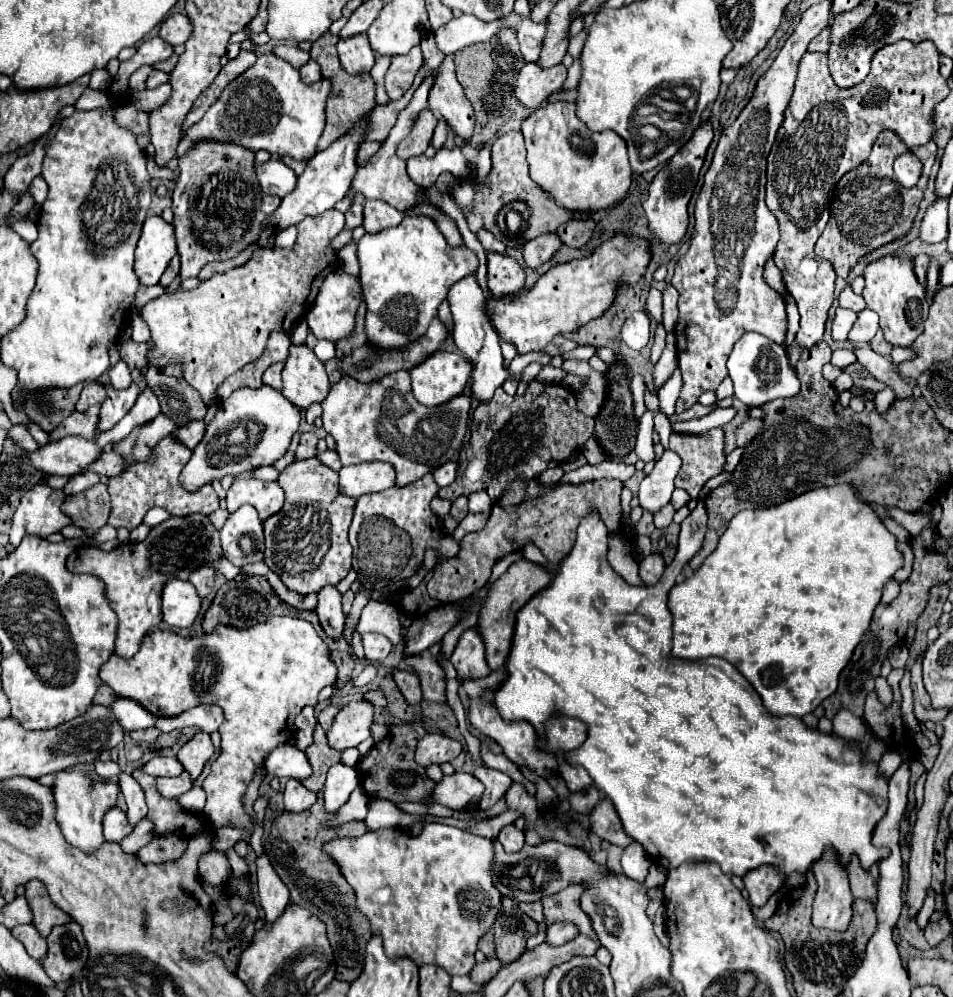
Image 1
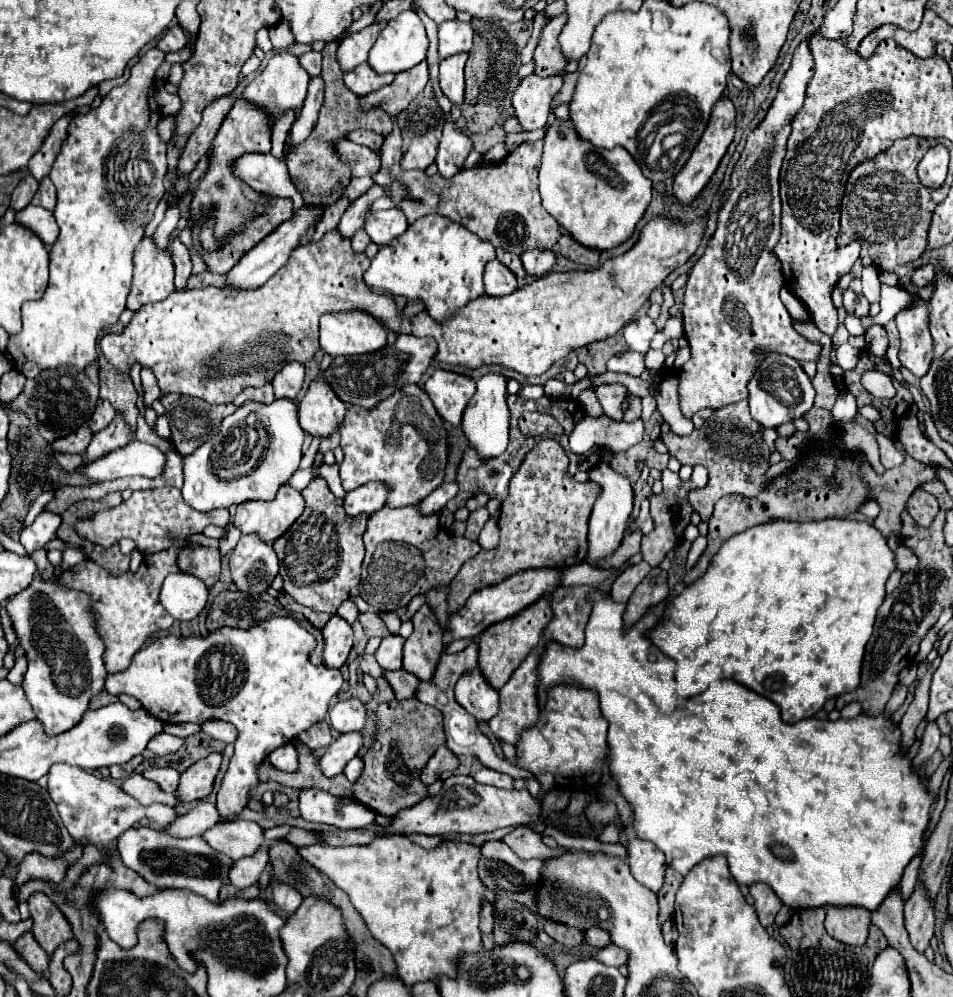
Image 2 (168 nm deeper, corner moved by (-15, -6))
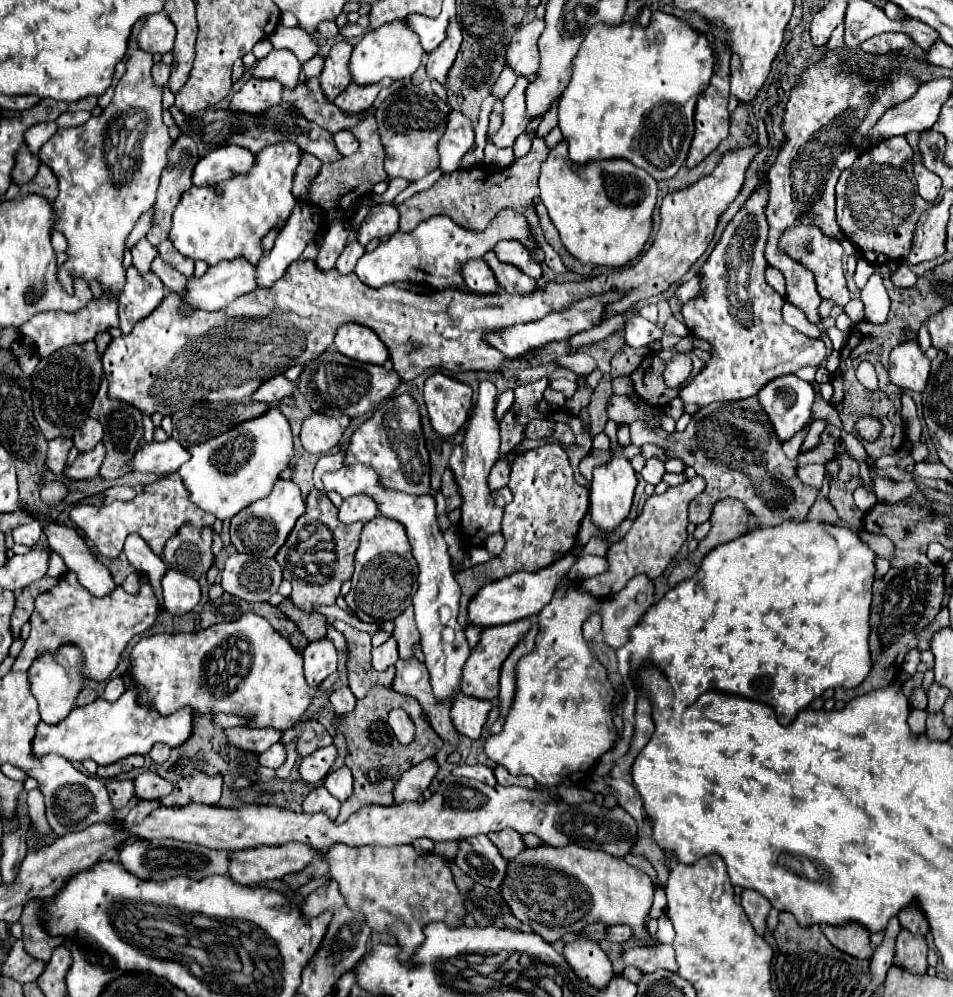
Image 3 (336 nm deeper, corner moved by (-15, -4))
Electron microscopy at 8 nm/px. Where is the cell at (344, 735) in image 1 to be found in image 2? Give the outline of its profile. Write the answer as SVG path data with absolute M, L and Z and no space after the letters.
M351 731L351 733L339 735L339 739L335 743L331 743L321 757L323 775L333 777L333 775L341 773L343 767L347 765L347 761L351 761L361 749L363 749L361 731Z

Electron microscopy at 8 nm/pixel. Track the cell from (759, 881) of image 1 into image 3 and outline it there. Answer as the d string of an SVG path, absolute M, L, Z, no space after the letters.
M745 889L741 893L741 907L743 907L745 915L749 917L755 933L763 935L763 931L765 931L765 917L767 917L767 913L771 909L771 903L767 899L763 899L757 891Z

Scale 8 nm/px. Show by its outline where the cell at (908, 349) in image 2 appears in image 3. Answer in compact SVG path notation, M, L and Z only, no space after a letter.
M915 341L899 343L889 355L889 381L903 391L921 393L929 377L929 359Z

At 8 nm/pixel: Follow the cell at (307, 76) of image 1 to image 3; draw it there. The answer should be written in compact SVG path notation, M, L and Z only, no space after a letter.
M295 143L267 145L267 149L255 153L251 173L231 177L219 185L191 187L181 195L173 211L169 241L181 255L195 261L201 259L207 265L239 257L257 265L263 257L261 239L271 229L281 229L297 205L291 187L301 155L303 153Z

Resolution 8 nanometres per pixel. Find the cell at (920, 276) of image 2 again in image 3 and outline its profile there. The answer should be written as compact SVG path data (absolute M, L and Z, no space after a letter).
M901 263L901 265L895 269L895 273L891 275L891 281L893 281L895 287L913 287L913 285L917 283L917 277L915 277L913 271L909 269L909 265Z

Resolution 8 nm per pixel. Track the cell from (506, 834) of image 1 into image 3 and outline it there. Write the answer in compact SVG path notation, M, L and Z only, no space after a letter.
M503 829L499 833L489 833L489 839L495 843L499 853L503 853L503 857L507 857L507 859L519 855L525 849L525 845L521 841L521 835L515 833L513 829Z

